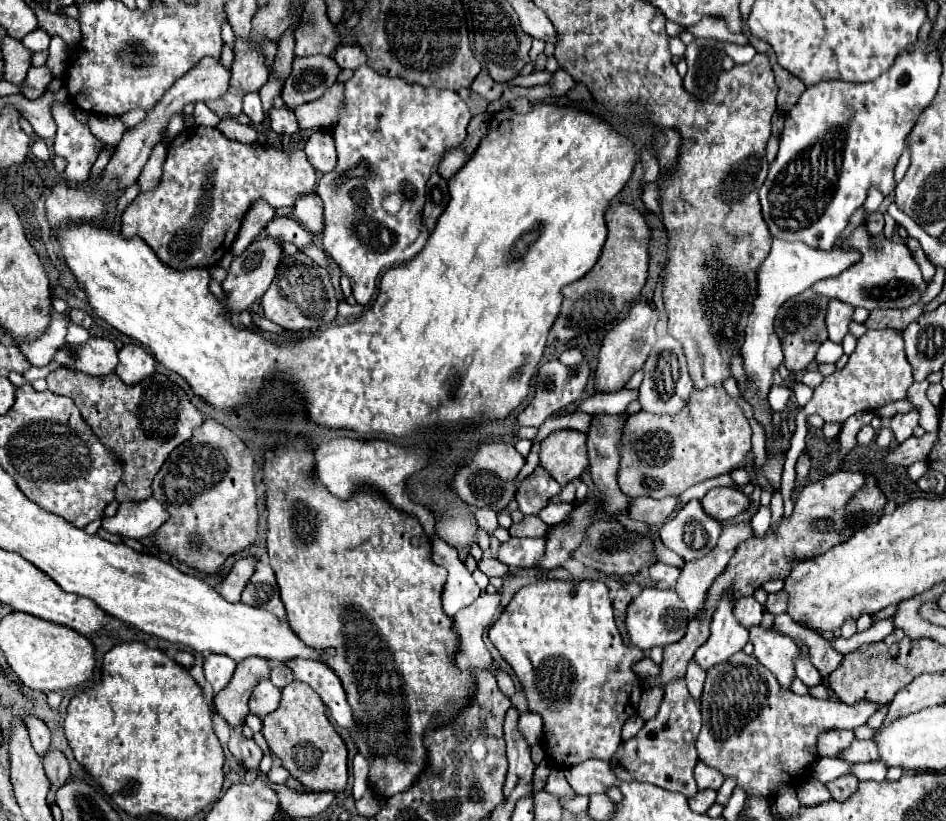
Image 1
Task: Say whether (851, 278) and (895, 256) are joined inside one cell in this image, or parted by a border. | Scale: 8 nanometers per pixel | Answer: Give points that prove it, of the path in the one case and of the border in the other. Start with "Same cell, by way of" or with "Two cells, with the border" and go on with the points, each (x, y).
Same cell, by way of (875, 269)

